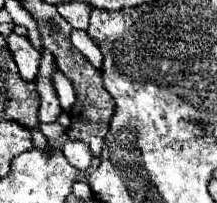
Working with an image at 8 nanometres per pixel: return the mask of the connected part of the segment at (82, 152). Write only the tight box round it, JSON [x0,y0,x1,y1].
[63,141,93,171]

